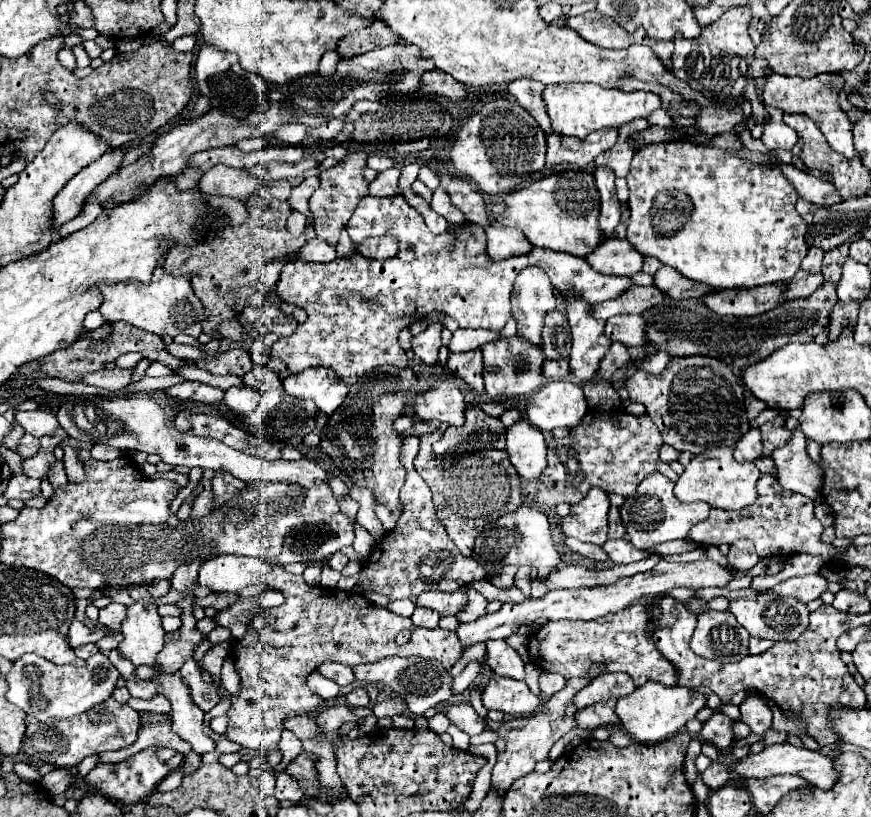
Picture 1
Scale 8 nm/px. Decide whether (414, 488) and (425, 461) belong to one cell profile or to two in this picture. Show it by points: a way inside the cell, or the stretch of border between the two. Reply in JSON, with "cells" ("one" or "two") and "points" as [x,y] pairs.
{"cells":"two","points":[[420,437],[419,452],[413,461],[414,470],[418,472],[424,479],[424,482],[430,487],[437,519],[442,522],[447,535],[461,553]]}

